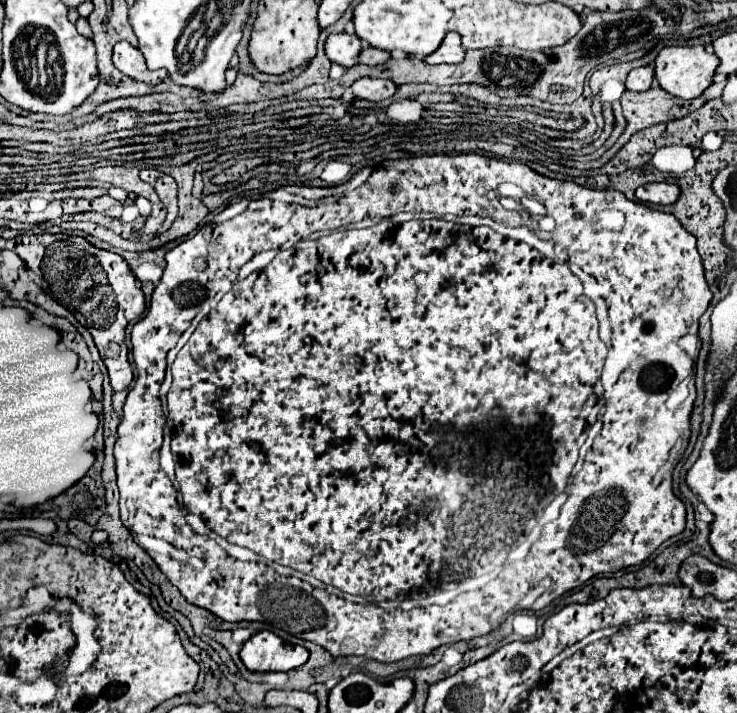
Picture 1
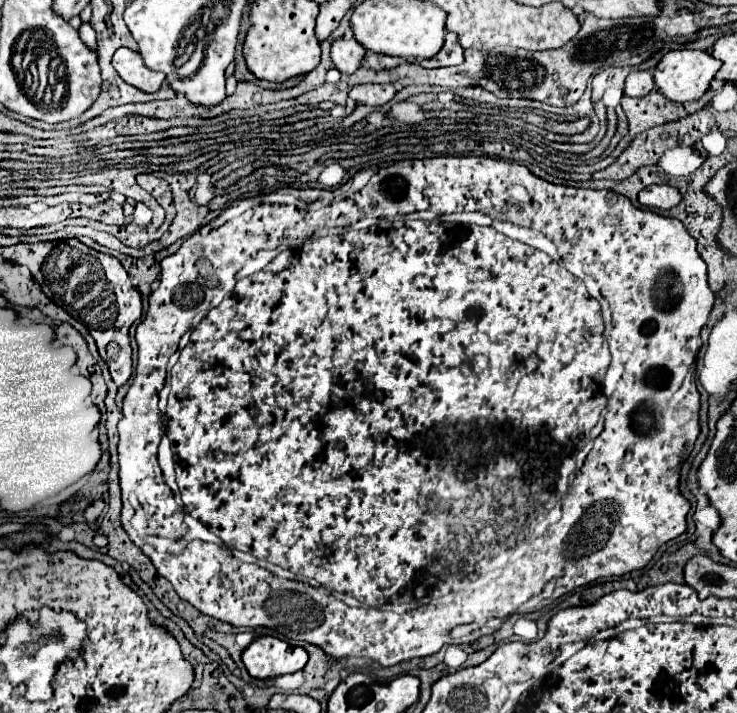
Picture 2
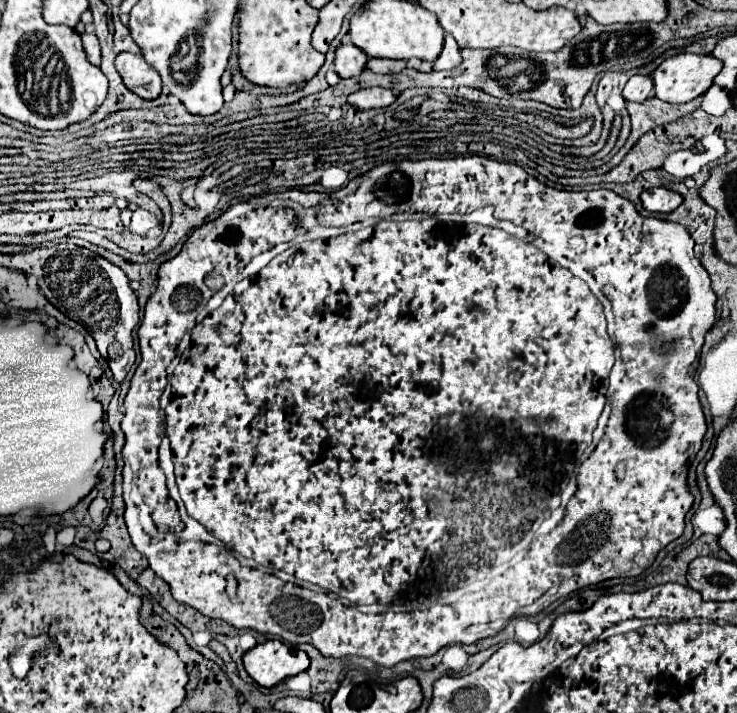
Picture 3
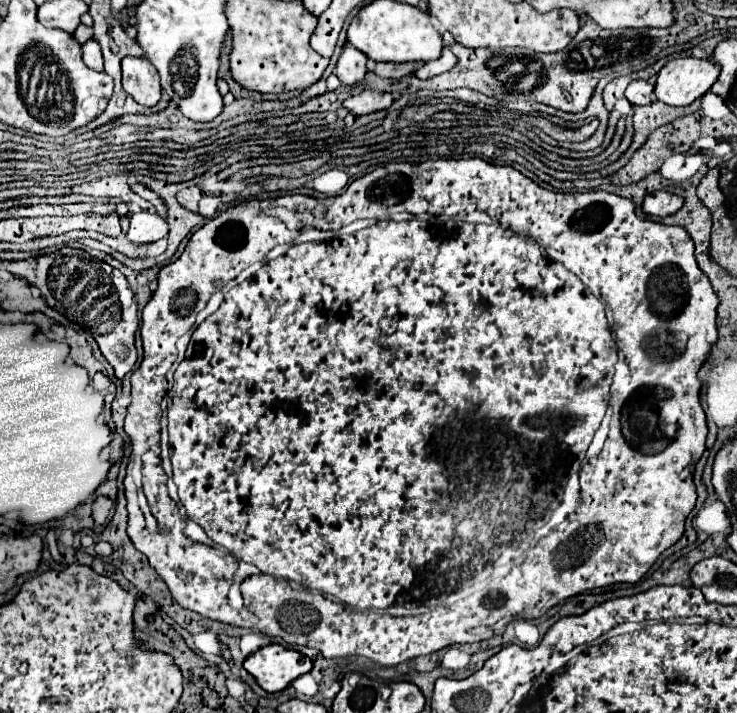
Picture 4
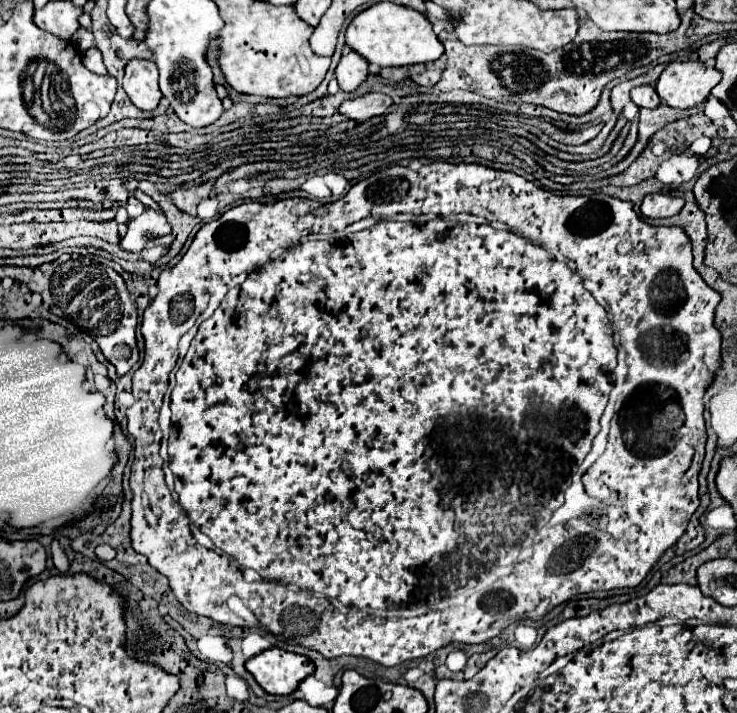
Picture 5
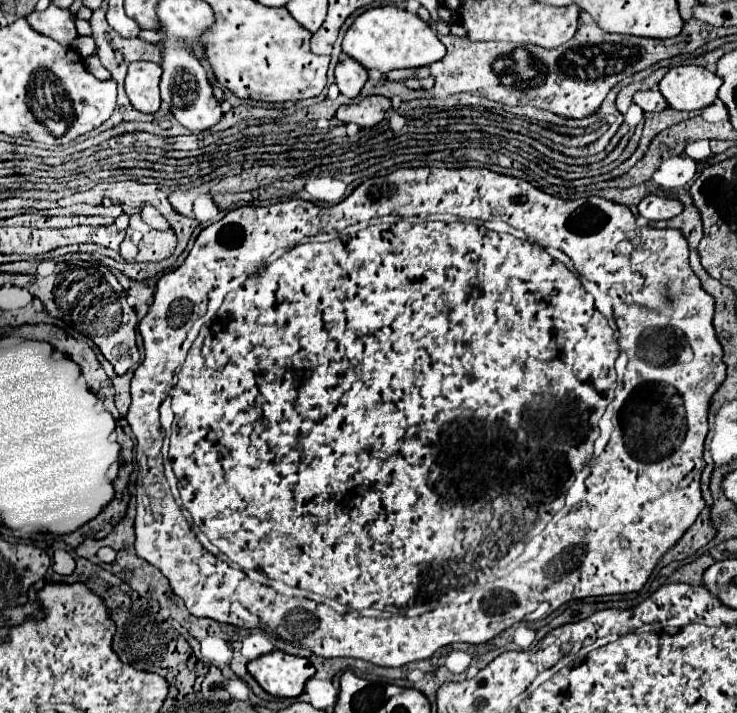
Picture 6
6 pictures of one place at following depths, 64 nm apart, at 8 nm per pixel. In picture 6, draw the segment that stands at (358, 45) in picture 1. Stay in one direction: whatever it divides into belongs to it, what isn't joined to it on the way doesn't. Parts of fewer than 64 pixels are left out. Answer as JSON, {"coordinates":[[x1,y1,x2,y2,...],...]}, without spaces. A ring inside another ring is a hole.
{"coordinates":[[346,56,340,58,340,64,336,66,334,76,340,88,340,94,344,94,346,98,356,98,368,80,368,72,360,68,360,64,356,64,352,58,346,58]]}

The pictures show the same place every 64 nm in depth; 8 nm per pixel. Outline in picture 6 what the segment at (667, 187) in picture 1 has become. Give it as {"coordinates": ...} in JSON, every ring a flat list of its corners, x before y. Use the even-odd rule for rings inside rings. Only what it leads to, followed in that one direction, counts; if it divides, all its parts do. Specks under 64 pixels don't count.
{"coordinates":[[646,196,638,204,638,214,648,222,670,220,682,212,682,204,678,200,670,200,664,196]]}

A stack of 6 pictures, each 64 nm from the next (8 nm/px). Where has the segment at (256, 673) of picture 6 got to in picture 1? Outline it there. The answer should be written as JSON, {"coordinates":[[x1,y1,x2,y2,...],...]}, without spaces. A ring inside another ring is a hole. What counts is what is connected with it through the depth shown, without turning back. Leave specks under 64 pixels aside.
{"coordinates":[[264,630,242,646,240,658,250,672,290,672,306,664,308,650]]}

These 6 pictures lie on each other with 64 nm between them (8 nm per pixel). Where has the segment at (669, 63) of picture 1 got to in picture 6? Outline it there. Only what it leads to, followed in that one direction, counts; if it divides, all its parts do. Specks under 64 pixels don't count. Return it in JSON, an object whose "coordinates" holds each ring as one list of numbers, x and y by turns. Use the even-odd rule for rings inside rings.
{"coordinates":[[702,66,670,68,660,82,660,92,674,110,700,110,718,98,720,76]]}

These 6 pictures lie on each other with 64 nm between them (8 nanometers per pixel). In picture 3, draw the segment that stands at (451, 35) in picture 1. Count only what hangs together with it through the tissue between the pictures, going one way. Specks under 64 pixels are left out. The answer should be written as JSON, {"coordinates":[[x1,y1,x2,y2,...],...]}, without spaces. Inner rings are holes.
{"coordinates":[[452,36,444,38,444,48,440,52,440,58,434,62,420,62,420,72,436,72,436,70,452,70,460,64,460,48]]}

